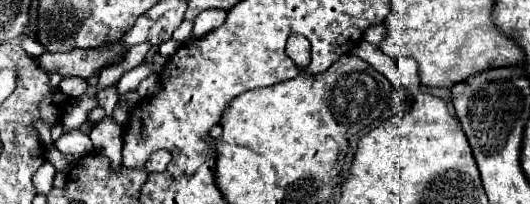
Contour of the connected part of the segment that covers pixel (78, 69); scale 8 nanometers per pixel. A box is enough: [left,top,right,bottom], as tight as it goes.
[37,50,117,78]

